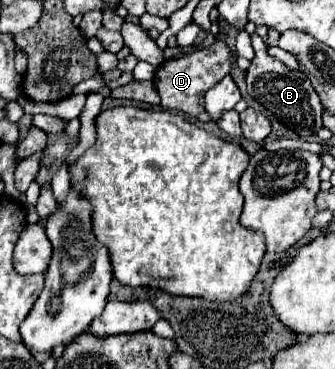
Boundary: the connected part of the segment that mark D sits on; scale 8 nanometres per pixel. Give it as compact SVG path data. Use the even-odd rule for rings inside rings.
M213 42L209 48L199 50L191 56L179 58L179 60L165 60L157 72L155 72L155 88L161 96L161 106L165 110L181 110L201 122L209 122L209 114L205 112L203 96L209 88L213 88L217 82L221 82L231 70L231 54L229 46L223 42Z

